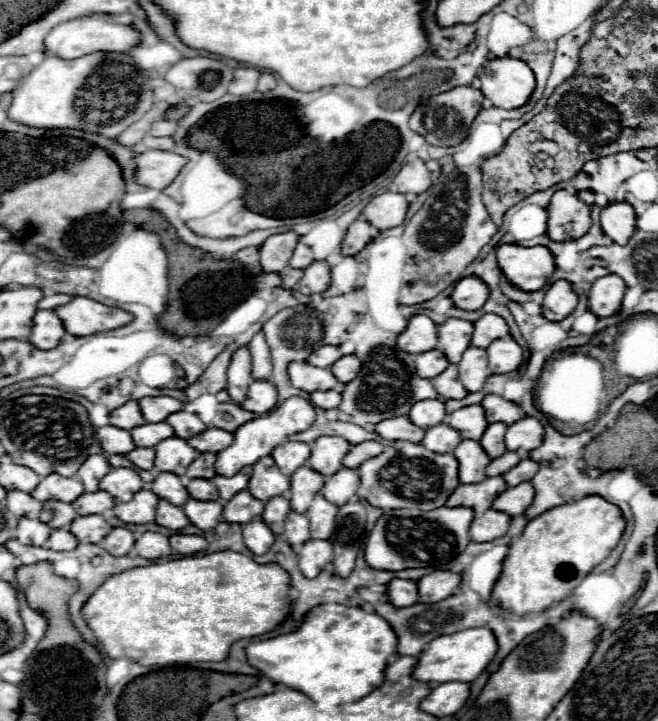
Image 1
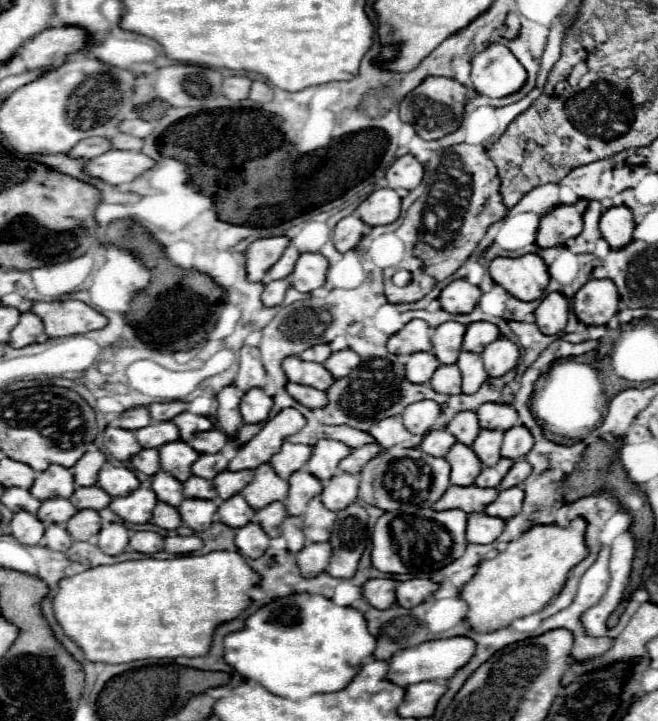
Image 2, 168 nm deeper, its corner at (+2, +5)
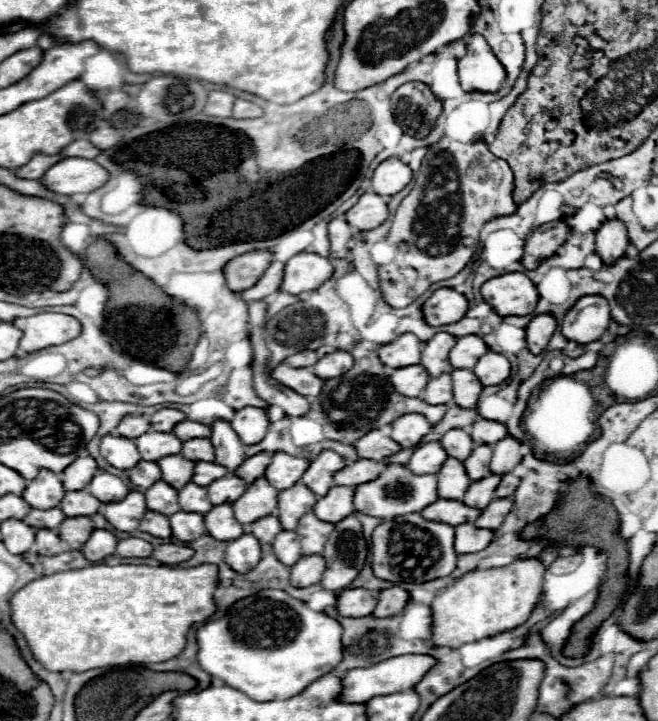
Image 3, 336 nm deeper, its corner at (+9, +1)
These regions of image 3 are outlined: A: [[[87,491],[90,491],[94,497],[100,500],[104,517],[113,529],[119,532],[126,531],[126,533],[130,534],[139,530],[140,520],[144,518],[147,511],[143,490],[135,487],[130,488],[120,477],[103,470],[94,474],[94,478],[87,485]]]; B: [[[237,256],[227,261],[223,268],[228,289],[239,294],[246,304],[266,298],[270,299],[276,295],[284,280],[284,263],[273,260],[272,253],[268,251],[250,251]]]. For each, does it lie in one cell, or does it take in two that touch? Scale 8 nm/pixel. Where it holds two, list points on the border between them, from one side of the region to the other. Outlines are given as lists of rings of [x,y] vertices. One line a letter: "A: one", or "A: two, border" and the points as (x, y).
A: two, border (132, 487), (119, 501), (107, 502), (102, 505)
B: two, border (273, 260), (250, 288), (238, 293)

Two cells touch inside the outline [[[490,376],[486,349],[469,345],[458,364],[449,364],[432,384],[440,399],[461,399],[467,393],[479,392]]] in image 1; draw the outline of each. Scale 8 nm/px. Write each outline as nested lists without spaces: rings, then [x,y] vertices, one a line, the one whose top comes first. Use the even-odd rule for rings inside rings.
[[[469,345],[457,366],[459,380],[467,389],[467,393],[479,392],[485,381],[492,376],[488,365],[488,354],[486,349],[483,348]]]
[[[449,364],[439,376],[432,379],[432,384],[437,394],[439,394],[439,398],[444,401],[461,399],[467,396],[467,389],[459,380],[458,366],[456,364]]]

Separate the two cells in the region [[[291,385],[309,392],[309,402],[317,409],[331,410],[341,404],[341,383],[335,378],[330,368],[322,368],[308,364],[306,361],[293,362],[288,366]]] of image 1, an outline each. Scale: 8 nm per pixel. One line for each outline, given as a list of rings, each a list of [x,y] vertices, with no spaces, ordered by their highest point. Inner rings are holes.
[[[306,361],[289,364],[288,376],[293,387],[309,393],[337,389],[341,386],[330,368],[313,366]]]
[[[332,389],[326,391],[310,392],[309,402],[314,404],[317,409],[331,410],[338,408],[341,404],[341,390]]]

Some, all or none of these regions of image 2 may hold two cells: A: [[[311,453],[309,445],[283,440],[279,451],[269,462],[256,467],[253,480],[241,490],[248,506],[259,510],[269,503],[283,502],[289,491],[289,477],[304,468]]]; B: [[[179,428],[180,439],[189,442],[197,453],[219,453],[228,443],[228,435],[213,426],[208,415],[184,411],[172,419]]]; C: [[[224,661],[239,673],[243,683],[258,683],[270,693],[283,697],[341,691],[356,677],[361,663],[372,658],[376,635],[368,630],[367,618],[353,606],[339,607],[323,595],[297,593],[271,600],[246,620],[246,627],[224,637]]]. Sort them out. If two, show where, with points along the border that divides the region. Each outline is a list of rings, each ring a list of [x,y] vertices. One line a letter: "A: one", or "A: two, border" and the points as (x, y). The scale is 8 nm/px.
A: two, border (269, 462), (271, 468), (280, 477), (287, 480)
B: two, border (215, 427), (195, 434), (188, 441)
C: one

